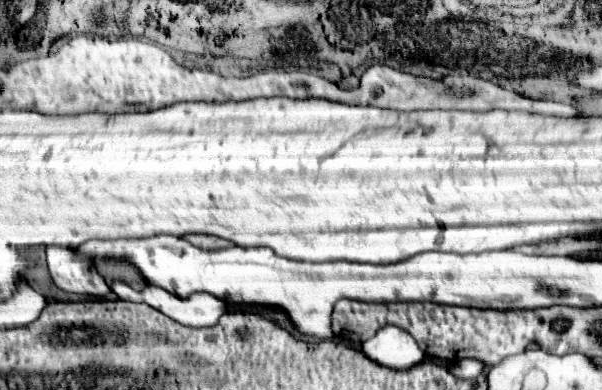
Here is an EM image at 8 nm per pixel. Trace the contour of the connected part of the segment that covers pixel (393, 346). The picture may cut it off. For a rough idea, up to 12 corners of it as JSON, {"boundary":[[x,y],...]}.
{"boundary":[[379,329],[362,350],[393,370],[425,356],[408,332]]}

